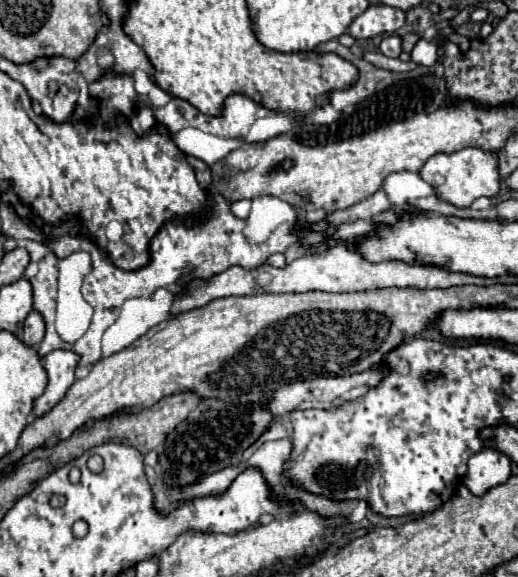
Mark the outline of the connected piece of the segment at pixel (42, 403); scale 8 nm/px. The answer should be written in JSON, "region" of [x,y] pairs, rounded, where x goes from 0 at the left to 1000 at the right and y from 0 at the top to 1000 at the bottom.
{"region":[[[102,607],[83,620],[83,634],[91,641],[95,662],[87,679],[68,693],[64,714],[71,721],[91,718],[137,672],[145,662],[145,638],[153,631],[153,614],[137,607]]]}

